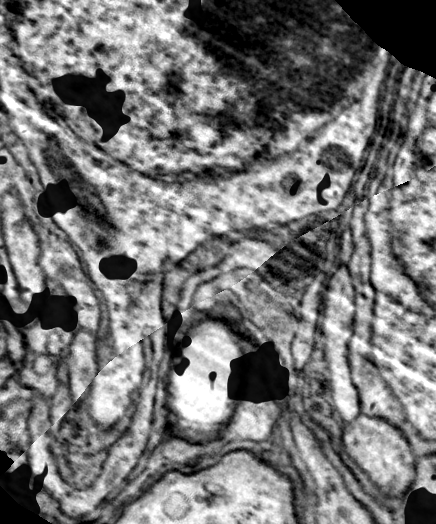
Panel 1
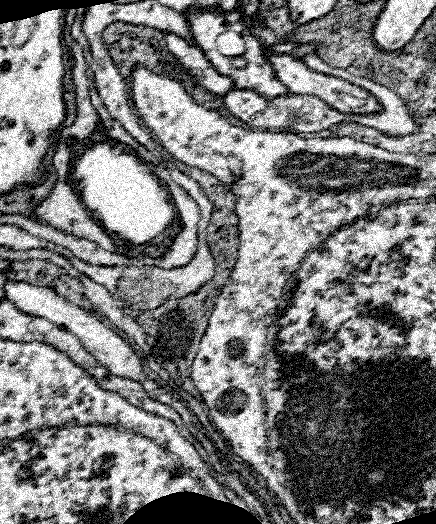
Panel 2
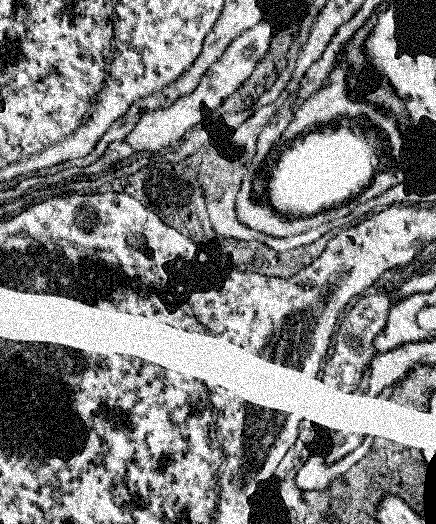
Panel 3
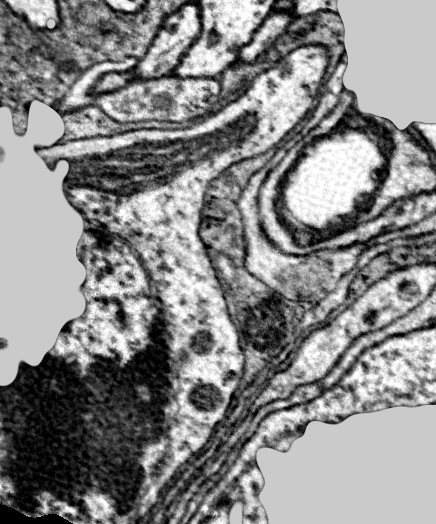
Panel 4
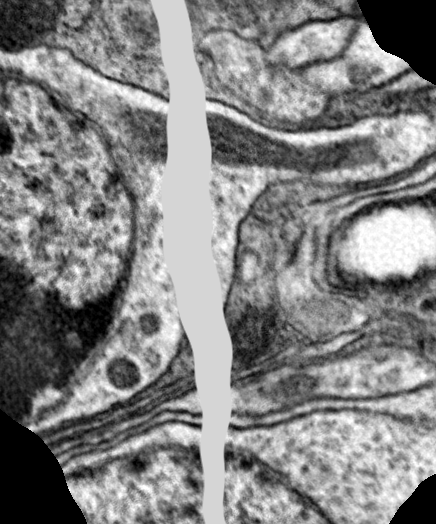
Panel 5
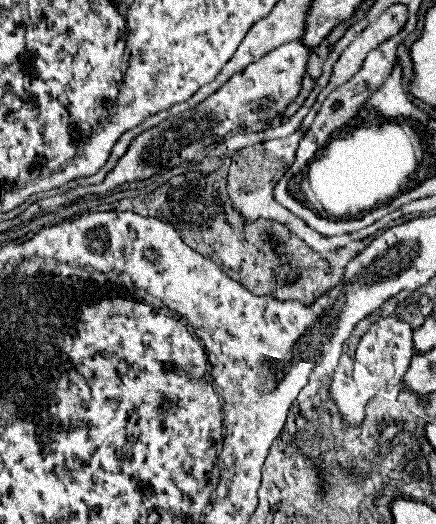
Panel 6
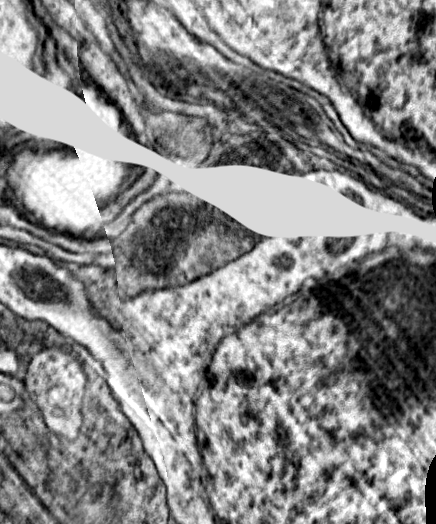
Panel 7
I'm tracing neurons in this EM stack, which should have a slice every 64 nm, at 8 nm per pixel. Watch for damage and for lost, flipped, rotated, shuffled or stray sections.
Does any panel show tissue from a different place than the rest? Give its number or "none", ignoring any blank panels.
none

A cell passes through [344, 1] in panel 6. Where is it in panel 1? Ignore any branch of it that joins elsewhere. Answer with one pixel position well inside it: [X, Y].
[380, 450]

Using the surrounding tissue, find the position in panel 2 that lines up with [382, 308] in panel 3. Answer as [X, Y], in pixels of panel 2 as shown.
[231, 90]

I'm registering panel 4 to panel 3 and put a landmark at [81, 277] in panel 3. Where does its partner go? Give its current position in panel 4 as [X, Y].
[143, 386]

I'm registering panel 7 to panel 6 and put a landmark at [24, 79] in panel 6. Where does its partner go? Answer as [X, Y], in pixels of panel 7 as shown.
[425, 40]

